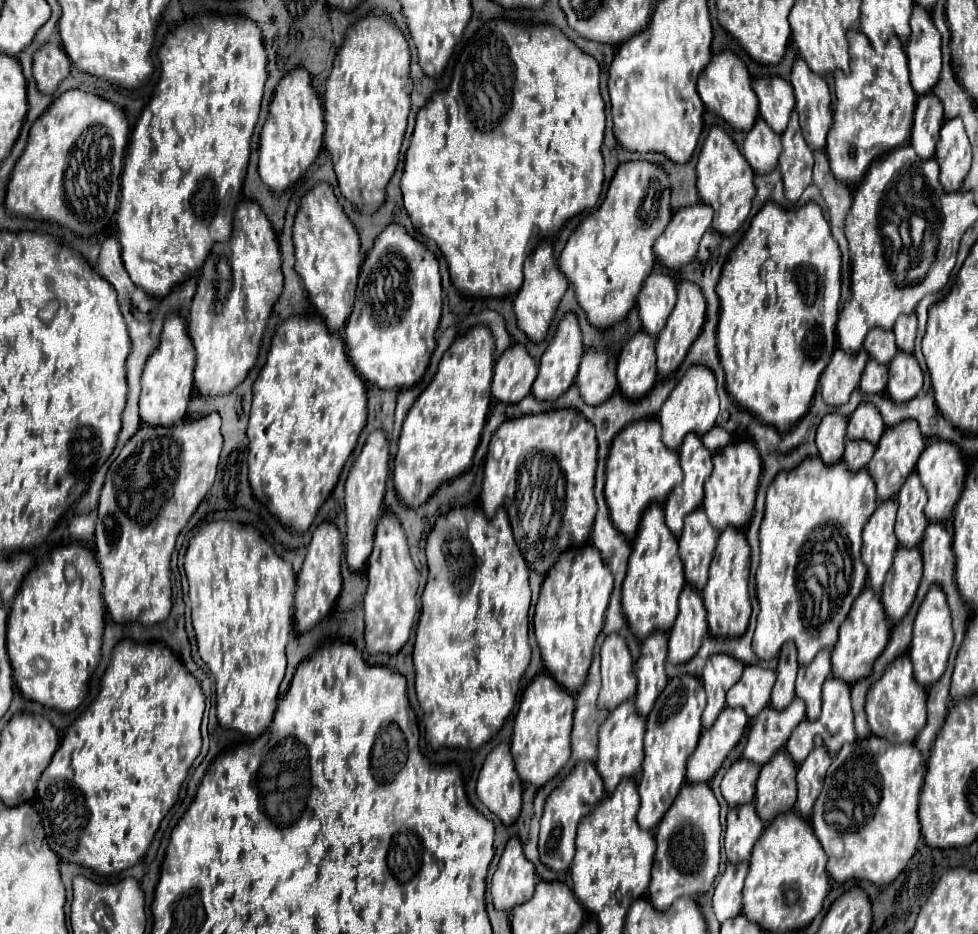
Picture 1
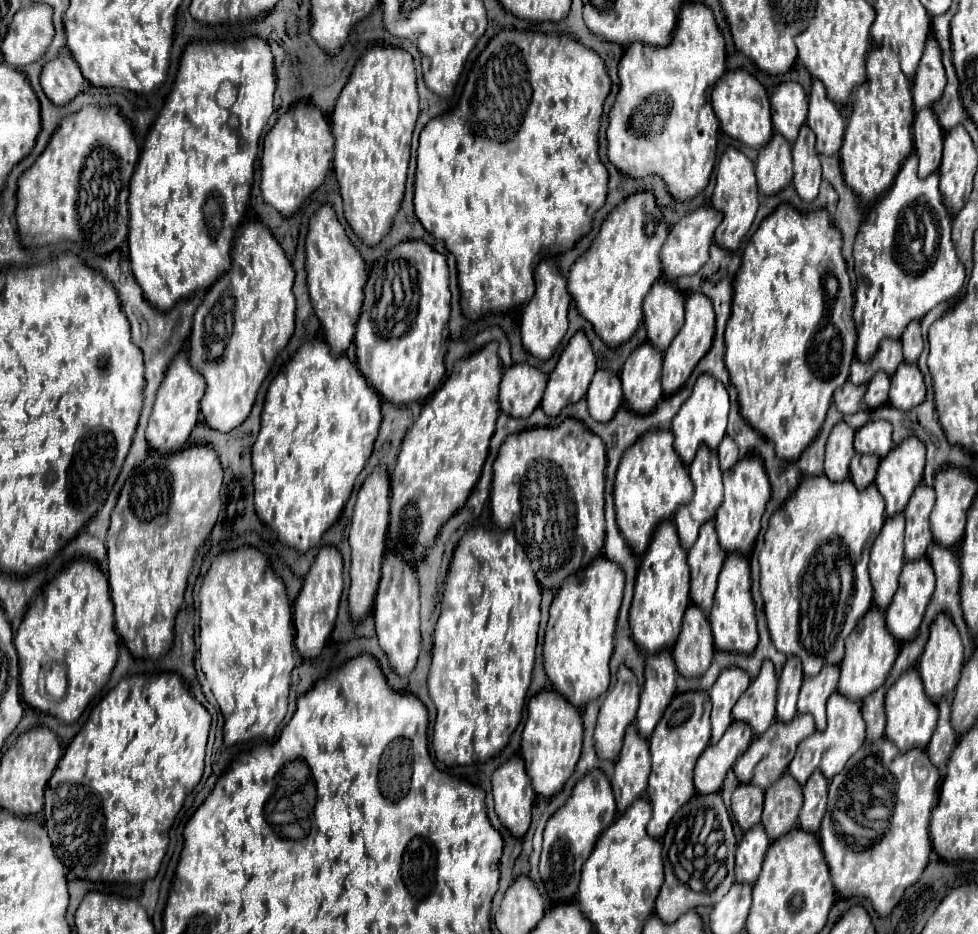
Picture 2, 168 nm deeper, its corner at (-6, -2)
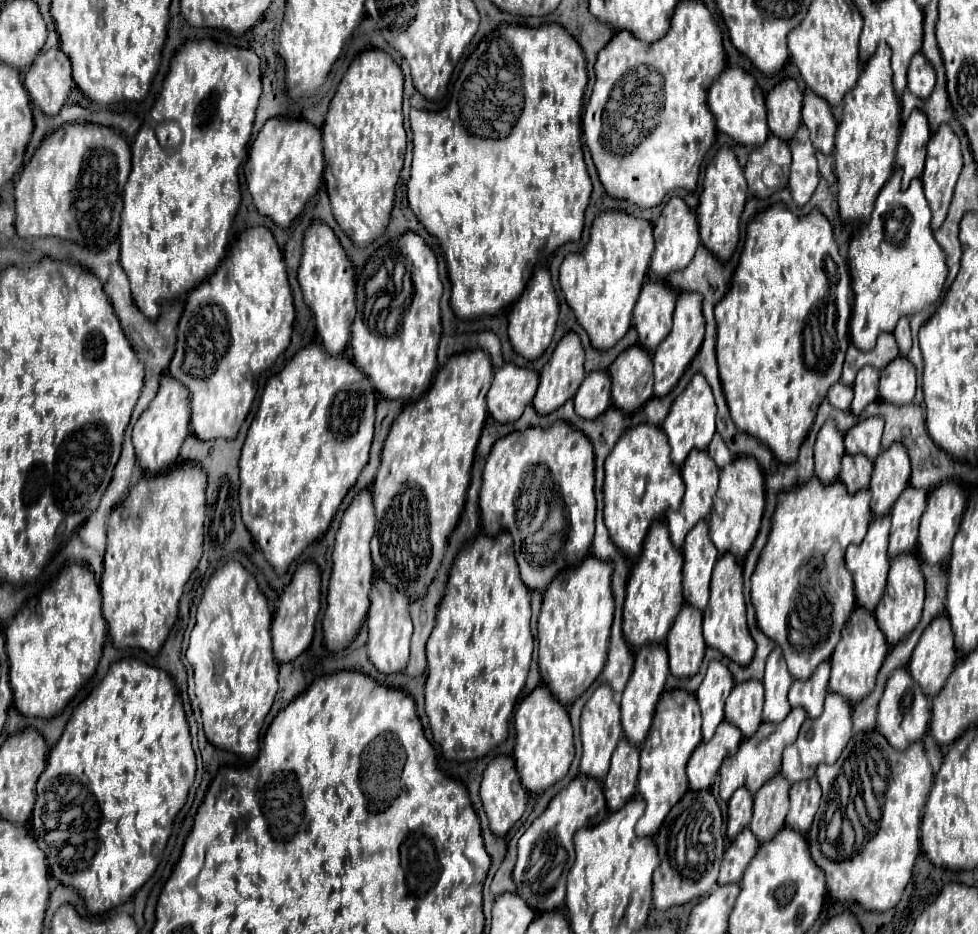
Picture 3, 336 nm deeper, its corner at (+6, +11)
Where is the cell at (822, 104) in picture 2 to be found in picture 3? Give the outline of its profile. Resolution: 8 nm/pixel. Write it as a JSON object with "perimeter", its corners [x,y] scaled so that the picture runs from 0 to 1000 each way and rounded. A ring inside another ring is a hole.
{"perimeter":[[[823,97],[821,104],[821,132],[829,140],[831,157],[839,164],[850,164],[856,130],[850,121],[848,110],[844,110],[844,106],[839,106],[837,102],[831,102],[829,97]]]}

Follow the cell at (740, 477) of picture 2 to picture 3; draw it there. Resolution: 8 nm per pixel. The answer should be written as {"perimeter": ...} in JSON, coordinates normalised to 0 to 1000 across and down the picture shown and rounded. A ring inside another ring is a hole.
{"perimeter":[[[752,489],[749,496],[745,496],[745,500],[739,500],[735,504],[735,524],[727,543],[727,558],[725,558],[725,575],[733,586],[735,594],[747,592],[758,601],[768,588],[782,543],[782,521],[778,509],[780,506],[774,494],[766,489]]]}

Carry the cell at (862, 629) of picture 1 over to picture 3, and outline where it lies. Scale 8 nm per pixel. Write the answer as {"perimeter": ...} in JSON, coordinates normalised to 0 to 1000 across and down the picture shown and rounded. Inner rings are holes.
{"perimeter":[[[874,650],[874,654],[870,656],[868,665],[862,671],[860,686],[850,701],[848,738],[852,742],[862,744],[872,755],[878,753],[884,744],[889,744],[889,740],[893,740],[897,718],[901,716],[901,710],[907,699],[909,699],[909,688],[905,688],[905,680],[897,671],[897,665],[893,663],[893,658],[887,656],[882,650]]]}

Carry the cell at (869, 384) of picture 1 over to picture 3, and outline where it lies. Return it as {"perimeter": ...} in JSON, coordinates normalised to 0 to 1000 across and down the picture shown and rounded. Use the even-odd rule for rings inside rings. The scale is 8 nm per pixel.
{"perimeter":[[[882,393],[872,410],[874,427],[870,431],[870,442],[880,444],[882,438],[897,427],[897,410],[899,410],[899,395]]]}

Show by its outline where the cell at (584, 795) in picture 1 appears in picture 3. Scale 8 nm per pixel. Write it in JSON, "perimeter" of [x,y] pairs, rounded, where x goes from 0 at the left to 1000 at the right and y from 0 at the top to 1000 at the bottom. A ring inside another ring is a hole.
{"perimeter":[[[590,830],[582,843],[574,845],[555,873],[551,873],[543,885],[531,898],[531,918],[525,930],[525,941],[529,956],[545,971],[547,975],[572,973],[578,967],[578,945],[580,935],[586,926],[586,894],[594,885],[606,885],[621,875],[621,860],[617,843],[610,834],[600,830]]]}

